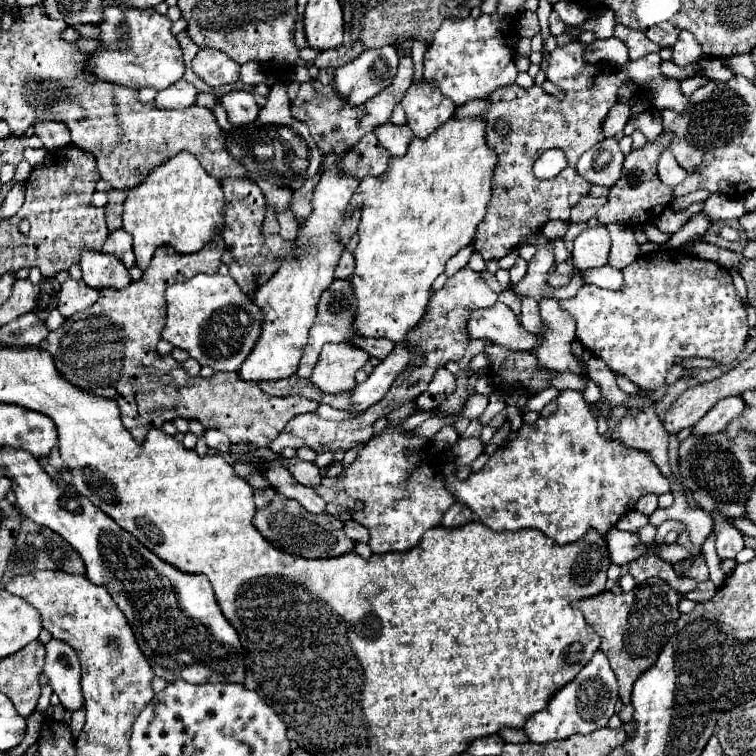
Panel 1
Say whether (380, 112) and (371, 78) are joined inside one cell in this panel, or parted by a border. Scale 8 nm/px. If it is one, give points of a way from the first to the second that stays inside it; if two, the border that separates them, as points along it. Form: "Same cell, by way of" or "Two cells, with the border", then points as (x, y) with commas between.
Two cells, with the border (348, 99), (354, 105), (366, 103), (366, 101), (379, 94), (383, 88), (386, 88), (393, 81), (398, 70)

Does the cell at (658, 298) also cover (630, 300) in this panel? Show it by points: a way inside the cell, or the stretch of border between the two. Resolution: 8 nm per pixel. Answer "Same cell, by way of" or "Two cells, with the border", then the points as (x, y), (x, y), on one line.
Same cell, by way of (647, 304)

